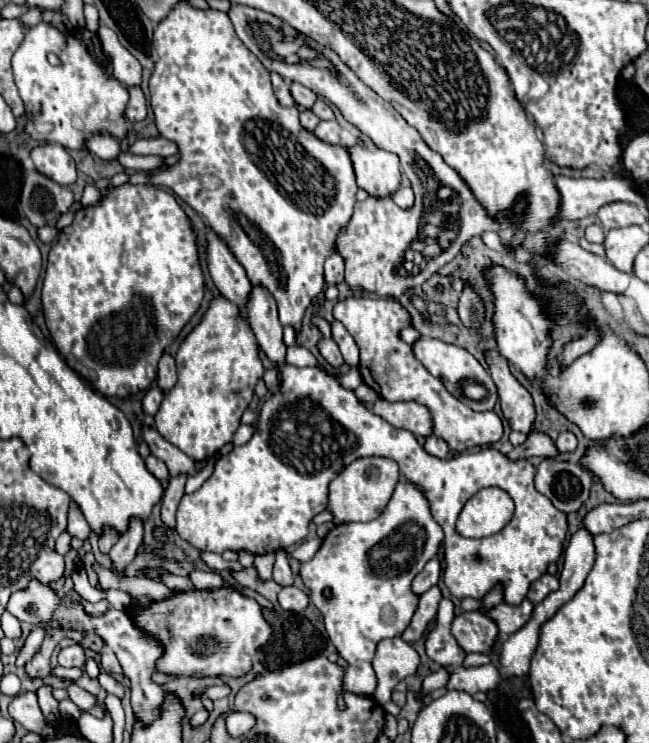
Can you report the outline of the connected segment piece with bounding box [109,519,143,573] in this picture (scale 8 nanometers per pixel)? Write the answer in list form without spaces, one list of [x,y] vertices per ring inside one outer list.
[[[131,519],[129,531],[117,539],[117,543],[113,545],[113,549],[109,553],[109,559],[111,559],[115,571],[125,573],[125,569],[133,563],[141,541],[143,541],[143,523],[137,519]]]

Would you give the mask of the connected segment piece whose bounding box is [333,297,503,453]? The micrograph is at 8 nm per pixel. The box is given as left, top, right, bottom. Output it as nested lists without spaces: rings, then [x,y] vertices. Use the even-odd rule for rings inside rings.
[[[349,297],[339,301],[333,309],[337,321],[341,321],[347,331],[353,335],[361,349],[359,371],[363,381],[387,401],[417,401],[429,407],[433,415],[435,429],[433,433],[449,443],[451,451],[463,453],[473,447],[493,445],[503,435],[503,423],[495,411],[473,411],[467,409],[459,399],[455,399],[439,379],[435,379],[413,355],[411,345],[399,339],[399,329],[409,325],[409,313],[389,299],[371,299],[371,297]]]

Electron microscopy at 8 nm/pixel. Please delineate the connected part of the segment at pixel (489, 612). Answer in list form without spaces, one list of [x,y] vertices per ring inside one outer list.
[[[523,599],[519,605],[499,603],[491,609],[485,609],[485,615],[497,623],[503,635],[511,635],[527,623],[527,619],[531,617],[531,611],[533,611],[533,603],[529,599]]]

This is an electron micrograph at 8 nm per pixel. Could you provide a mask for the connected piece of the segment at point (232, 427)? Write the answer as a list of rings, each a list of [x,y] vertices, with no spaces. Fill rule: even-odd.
[[[219,297],[211,301],[201,323],[185,337],[175,361],[179,371],[179,383],[165,395],[159,413],[155,415],[155,429],[191,459],[205,461],[213,457],[225,443],[231,443],[237,427],[241,425],[241,415],[249,407],[255,385],[263,375],[259,347],[249,323],[239,315],[239,309],[225,297]]]

